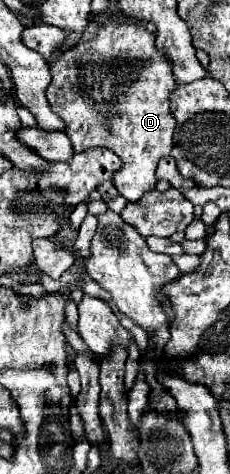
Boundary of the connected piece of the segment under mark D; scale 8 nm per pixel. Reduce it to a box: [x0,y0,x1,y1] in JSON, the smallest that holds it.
[47,20,177,202]

